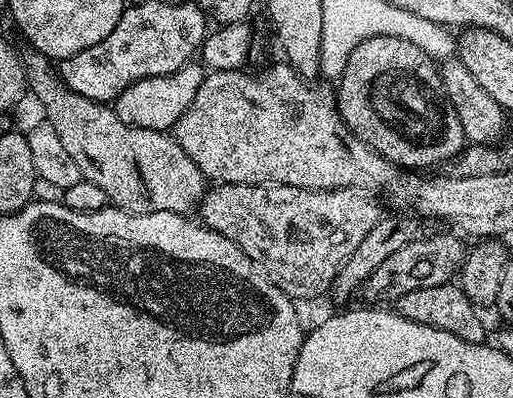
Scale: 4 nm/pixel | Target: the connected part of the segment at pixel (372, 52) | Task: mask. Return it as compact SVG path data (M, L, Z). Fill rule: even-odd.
M373 37L364 39L348 55L348 63L337 78L336 104L342 122L370 149L376 150L394 166L406 171L422 171L425 165L441 166L442 162L456 156L467 144L464 127L446 97L442 75L434 58L429 57L416 43L399 37Z

